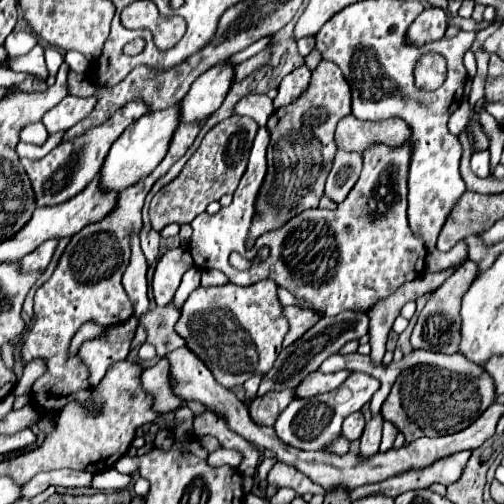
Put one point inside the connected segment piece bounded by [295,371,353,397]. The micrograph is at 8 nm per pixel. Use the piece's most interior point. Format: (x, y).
(316, 383)

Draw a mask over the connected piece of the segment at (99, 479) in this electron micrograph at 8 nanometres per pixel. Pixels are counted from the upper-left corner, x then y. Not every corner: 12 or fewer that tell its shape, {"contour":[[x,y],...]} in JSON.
{"contour":[[109,467],[95,475],[91,487],[101,491],[125,489],[131,475]]}

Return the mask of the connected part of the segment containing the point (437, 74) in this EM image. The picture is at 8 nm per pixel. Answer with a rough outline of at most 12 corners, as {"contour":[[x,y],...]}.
{"contour":[[427,53],[414,70],[419,89],[445,81],[445,59]]}

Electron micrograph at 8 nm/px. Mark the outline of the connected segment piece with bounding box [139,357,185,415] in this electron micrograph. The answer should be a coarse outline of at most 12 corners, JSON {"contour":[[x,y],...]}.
{"contour":[[167,357],[143,369],[143,391],[163,415],[185,403],[173,393]]}

